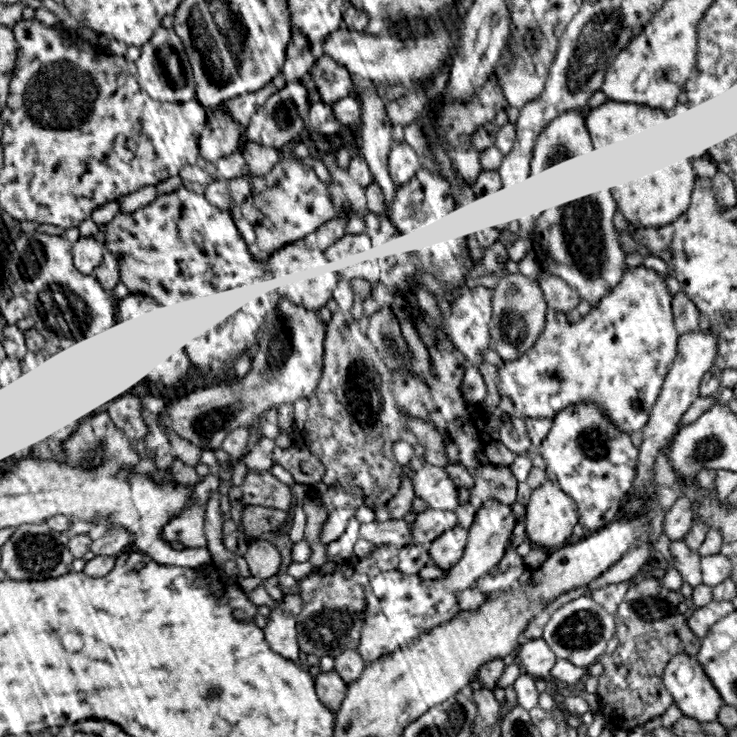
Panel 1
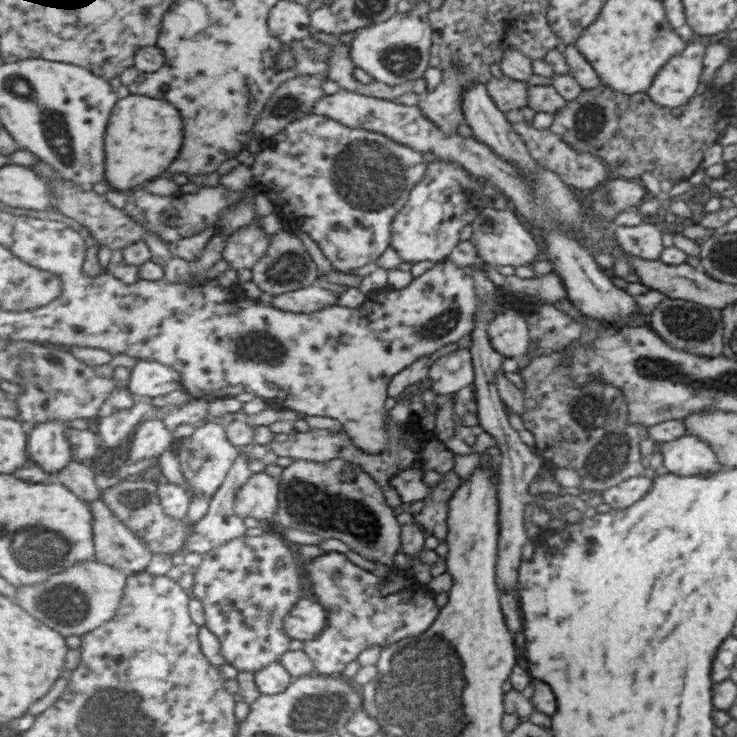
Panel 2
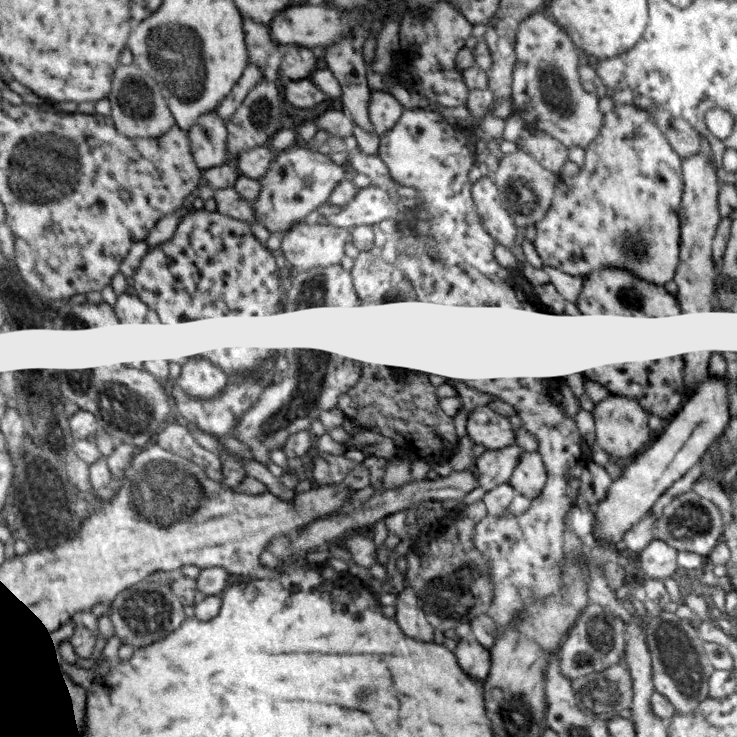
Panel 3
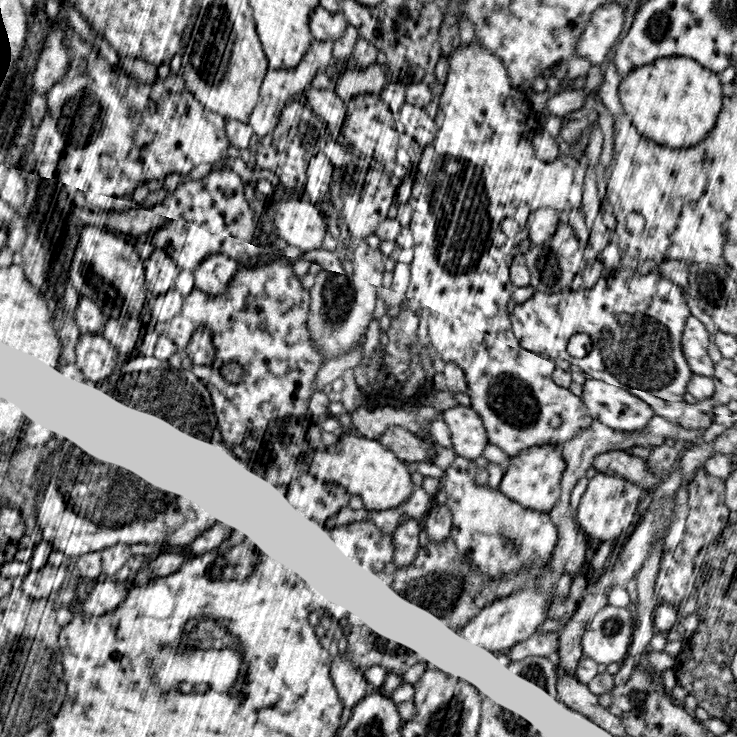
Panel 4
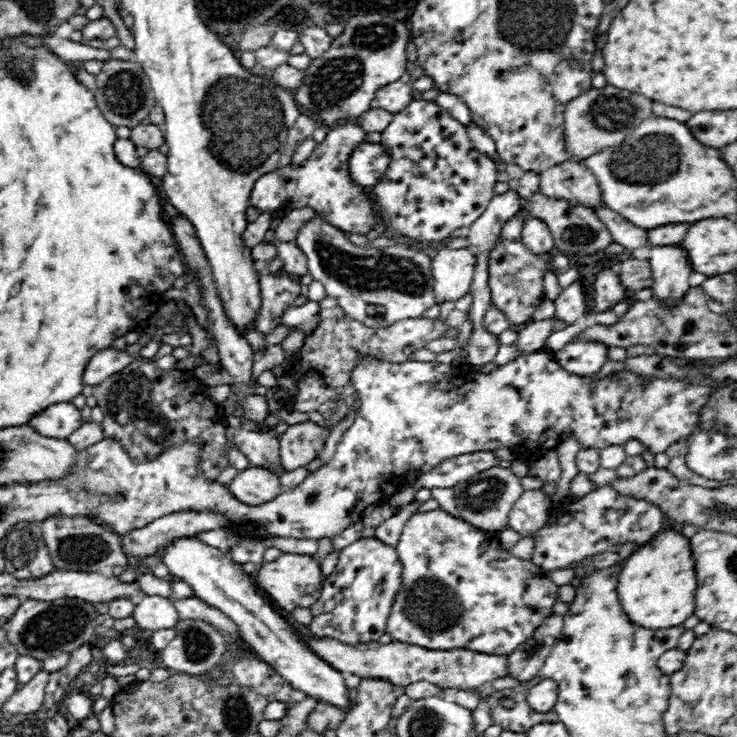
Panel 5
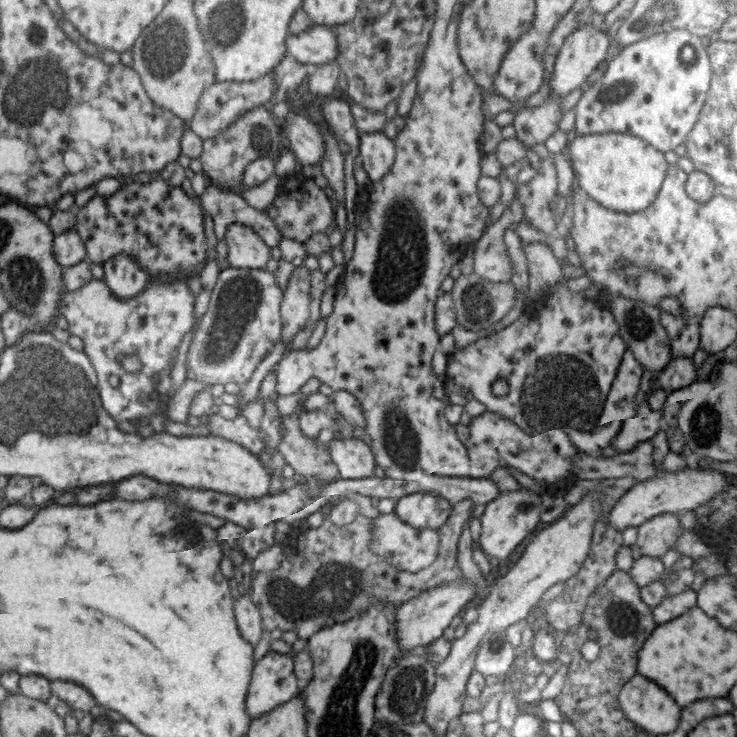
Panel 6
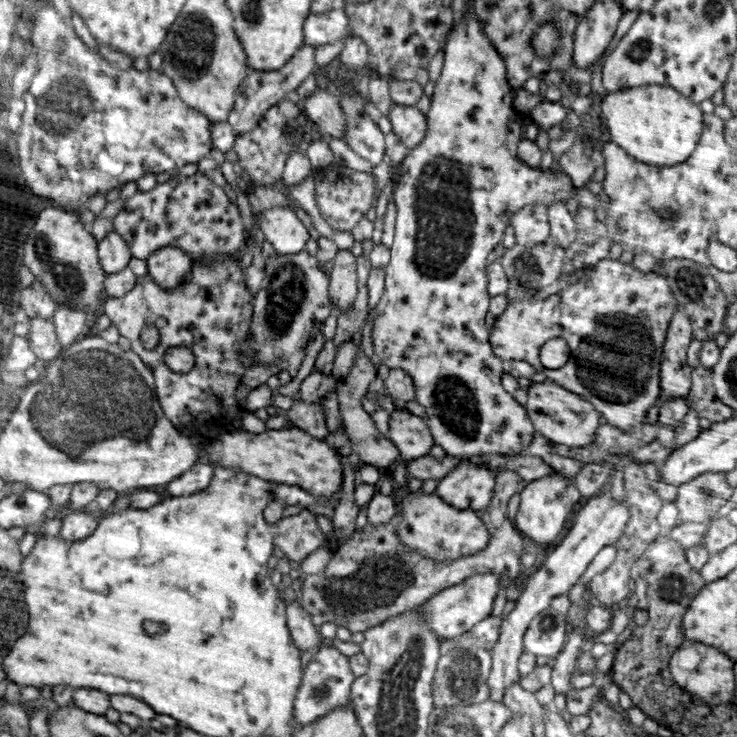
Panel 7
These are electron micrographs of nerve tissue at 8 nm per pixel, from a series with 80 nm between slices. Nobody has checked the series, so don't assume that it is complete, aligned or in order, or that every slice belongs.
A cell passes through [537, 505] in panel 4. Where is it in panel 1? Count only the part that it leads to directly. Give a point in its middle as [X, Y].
[445, 551]

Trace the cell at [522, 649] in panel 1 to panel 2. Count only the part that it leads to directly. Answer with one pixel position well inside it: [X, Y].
[644, 242]

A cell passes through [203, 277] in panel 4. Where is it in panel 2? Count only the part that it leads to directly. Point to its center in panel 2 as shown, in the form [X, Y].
[306, 619]

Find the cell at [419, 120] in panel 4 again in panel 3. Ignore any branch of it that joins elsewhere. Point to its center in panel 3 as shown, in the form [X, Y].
[384, 112]

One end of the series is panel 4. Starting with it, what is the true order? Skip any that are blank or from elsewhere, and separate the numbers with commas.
4, 7, 6, 2, 5, 3, 1

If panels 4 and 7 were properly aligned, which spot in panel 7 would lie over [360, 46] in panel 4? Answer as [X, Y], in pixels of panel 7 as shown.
[350, 41]

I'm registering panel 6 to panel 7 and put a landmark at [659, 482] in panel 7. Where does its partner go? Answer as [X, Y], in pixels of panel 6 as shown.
[620, 517]

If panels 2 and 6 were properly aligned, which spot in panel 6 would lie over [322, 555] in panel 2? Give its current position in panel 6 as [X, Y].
[187, 310]

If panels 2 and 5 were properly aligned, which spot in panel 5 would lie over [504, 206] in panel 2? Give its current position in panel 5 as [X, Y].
[292, 613]

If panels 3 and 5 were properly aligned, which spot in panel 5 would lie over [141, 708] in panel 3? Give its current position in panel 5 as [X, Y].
[32, 86]

